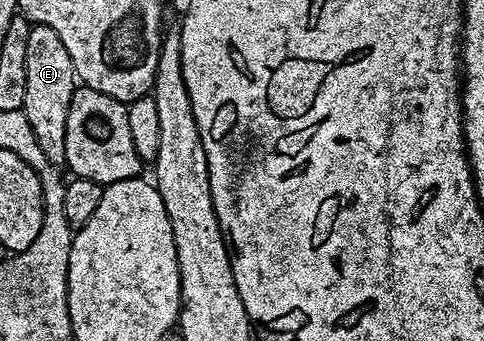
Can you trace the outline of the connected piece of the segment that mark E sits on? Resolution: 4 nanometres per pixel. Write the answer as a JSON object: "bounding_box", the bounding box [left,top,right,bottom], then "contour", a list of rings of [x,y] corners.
{"bounding_box":[23,24,78,166],"contour":[[[32,24],[30,38],[26,42],[26,102],[23,112],[42,154],[53,166],[64,164],[66,158],[66,118],[70,114],[70,102],[78,87],[78,77],[70,50],[62,43],[62,38],[50,30],[50,26]]]}

